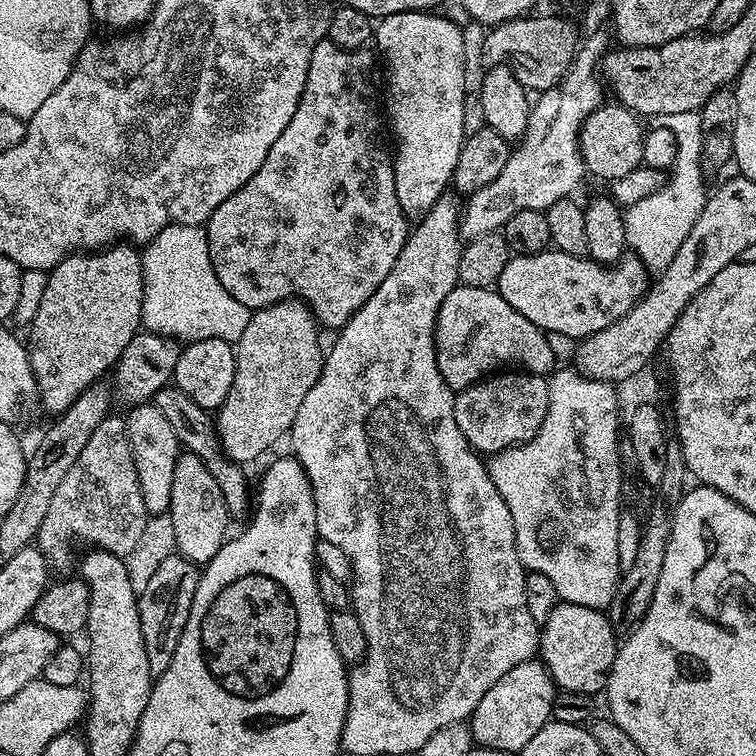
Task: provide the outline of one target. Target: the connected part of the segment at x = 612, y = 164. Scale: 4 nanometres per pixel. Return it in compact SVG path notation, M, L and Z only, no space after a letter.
M605 102L594 109L580 127L580 153L585 169L598 179L611 182L641 167L644 164L646 128L640 123L641 117L619 102Z

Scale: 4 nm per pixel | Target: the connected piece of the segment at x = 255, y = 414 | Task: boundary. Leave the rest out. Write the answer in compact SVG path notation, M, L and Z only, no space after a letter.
M291 299L255 309L250 322L246 322L246 330L242 330L242 338L234 341L234 382L230 394L215 413L214 419L224 455L235 460L237 464L248 466L251 460L256 460L263 452L270 451L283 436L285 439L291 433L294 418L298 418L298 406L302 406L302 398L306 398L306 393L320 377L322 348L320 352L319 331L321 329L316 317L312 315L312 309L302 300Z

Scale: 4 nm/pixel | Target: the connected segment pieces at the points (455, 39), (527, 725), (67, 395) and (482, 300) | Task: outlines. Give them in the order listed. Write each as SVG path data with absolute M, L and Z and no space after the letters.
M431 11L426 12L399 12L398 14L390 14L389 16L379 17L378 23L374 28L374 44L375 47L380 47L382 51L384 51L384 64L388 67L388 97L385 100L382 100L382 104L385 104L388 107L388 124L392 127L392 136L396 139L396 152L394 148L394 163L392 165L392 169L394 170L394 190L398 190L398 206L402 206L402 210L404 211L404 217L408 219L410 222L419 222L426 218L426 214L429 210L434 206L434 202L438 202L438 198L440 196L445 195L449 191L452 175L454 174L454 166L458 166L458 154L462 150L462 146L464 145L464 141L466 139L466 133L464 131L464 127L462 126L462 110L464 109L464 97L466 95L466 89L464 89L464 36L460 33L460 28L455 24L452 20L447 20L444 16L436 16L440 14L433 14Z
M533 658L514 666L510 674L498 678L482 702L473 710L470 717L472 739L479 747L506 750L518 754L542 730L544 724L552 720L552 703L558 689L552 683L552 676L539 659Z
M121 242L103 250L67 256L57 268L48 272L46 291L38 314L27 329L26 347L36 384L40 388L43 411L59 414L79 398L84 390L101 379L103 372L115 369L122 350L141 331L142 298L144 297L144 271L140 265L141 253L131 243Z
M460 284L454 290L450 290L450 294L446 294L446 302L442 302L438 310L436 361L446 386L453 390L468 388L505 366L519 366L535 376L547 377L558 364L554 350L550 350L546 333L534 326L530 318L522 318L522 314L518 314L518 310L514 310L514 306L510 306L510 302L506 302L506 298L502 298L499 291L492 288L475 288L469 284Z

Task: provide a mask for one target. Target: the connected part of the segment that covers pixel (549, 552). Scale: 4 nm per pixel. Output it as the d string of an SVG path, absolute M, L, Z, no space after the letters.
M564 366L547 377L548 381L548 409L546 418L534 438L524 441L523 444L514 444L510 448L503 448L487 461L488 473L498 486L498 494L502 494L502 502L510 509L510 518L514 518L514 538L518 546L518 558L528 572L546 574L550 582L554 582L554 590L558 590L561 601L578 606L590 606L601 610L611 605L616 596L616 585L620 583L622 569L618 558L618 518L622 511L621 497L621 459L622 445L622 416L620 420L620 400L616 397L617 389L606 380L590 380L586 376L577 374L571 367Z

